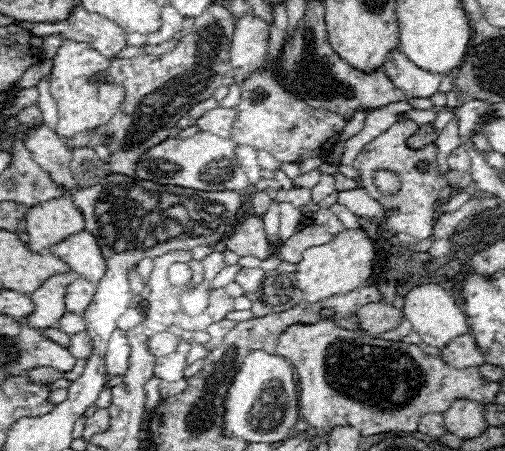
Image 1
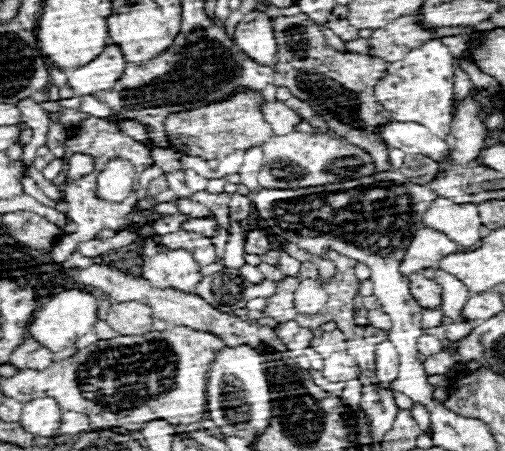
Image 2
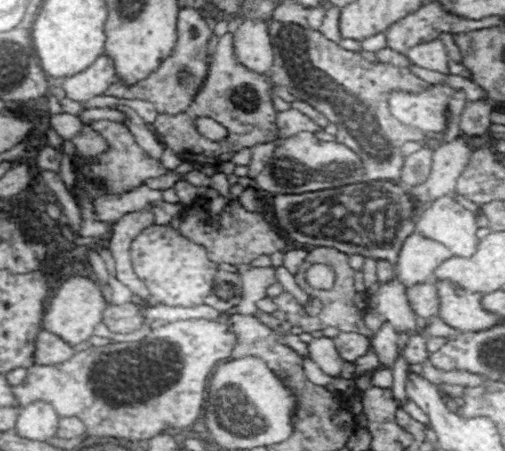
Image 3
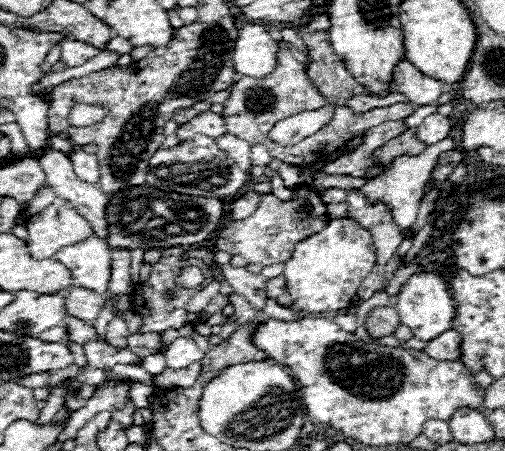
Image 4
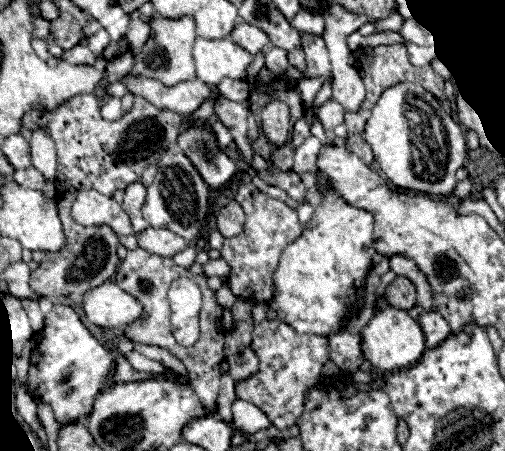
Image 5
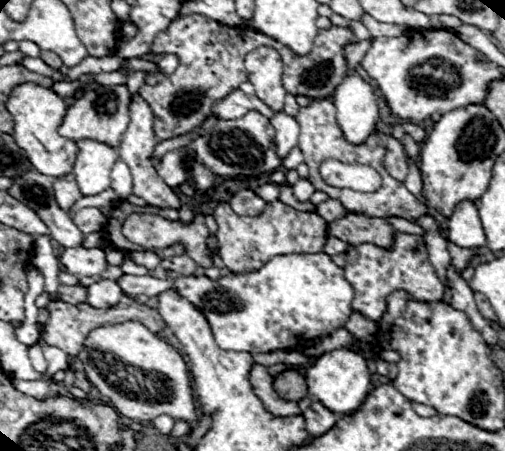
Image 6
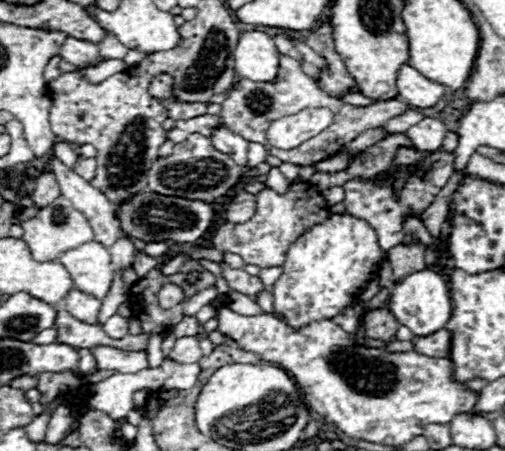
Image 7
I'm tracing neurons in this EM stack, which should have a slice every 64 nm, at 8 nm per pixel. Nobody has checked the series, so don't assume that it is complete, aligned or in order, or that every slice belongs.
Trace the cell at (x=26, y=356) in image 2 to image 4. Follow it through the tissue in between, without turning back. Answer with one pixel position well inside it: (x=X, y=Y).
(x=447, y=348)

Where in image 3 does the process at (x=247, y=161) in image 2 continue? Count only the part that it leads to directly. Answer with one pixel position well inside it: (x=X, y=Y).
(x=259, y=154)

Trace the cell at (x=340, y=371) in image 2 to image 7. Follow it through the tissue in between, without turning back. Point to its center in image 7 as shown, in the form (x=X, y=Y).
(x=186, y=350)

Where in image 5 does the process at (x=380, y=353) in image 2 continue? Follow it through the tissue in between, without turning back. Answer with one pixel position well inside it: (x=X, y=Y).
(x=277, y=61)

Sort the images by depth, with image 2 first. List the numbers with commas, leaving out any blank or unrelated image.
2, 1, 3, 4, 7, 5, 6

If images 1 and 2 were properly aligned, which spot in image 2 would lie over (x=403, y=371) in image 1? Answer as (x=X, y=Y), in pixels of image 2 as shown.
(x=101, y=371)

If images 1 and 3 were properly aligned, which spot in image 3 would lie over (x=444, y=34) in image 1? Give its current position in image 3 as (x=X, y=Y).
(x=60, y=34)

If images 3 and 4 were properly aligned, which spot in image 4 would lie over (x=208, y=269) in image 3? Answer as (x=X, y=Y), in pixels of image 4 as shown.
(x=296, y=269)

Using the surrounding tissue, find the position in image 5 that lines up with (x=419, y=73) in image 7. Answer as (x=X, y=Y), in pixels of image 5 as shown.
(x=191, y=443)

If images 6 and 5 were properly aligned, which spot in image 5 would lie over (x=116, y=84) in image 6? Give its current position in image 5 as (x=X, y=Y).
(x=137, y=66)

